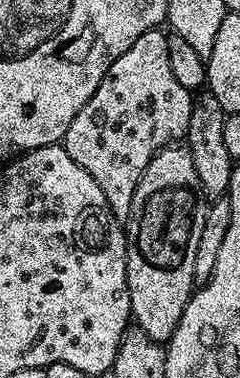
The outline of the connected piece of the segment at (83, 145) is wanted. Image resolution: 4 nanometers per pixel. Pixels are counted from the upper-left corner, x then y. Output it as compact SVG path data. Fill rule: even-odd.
M158 29L141 34L139 41L135 41L135 45L131 45L131 49L127 49L127 53L123 53L123 57L119 57L119 61L115 61L111 69L107 69L91 101L87 101L87 105L83 105L79 113L75 113L63 140L67 153L71 153L71 161L75 161L75 165L87 169L87 173L95 177L95 185L103 189L103 197L107 197L111 213L122 221L129 218L133 194L147 165L151 165L151 161L163 148L184 140L187 121L191 121L193 95L183 89L183 85L179 85L179 80L171 69L169 35L163 32L164 30Z

